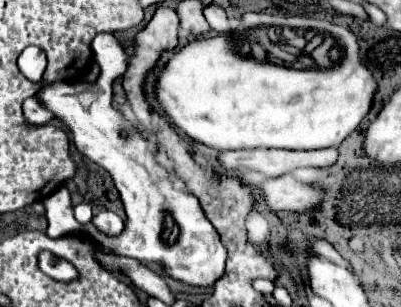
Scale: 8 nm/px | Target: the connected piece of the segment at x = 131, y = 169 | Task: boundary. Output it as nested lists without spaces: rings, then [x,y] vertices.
[[[101,33],[91,43],[93,60],[101,67],[101,75],[95,83],[85,81],[57,81],[41,85],[37,99],[65,125],[73,135],[77,151],[93,163],[103,163],[121,195],[125,207],[125,227],[119,235],[105,235],[93,223],[81,225],[73,217],[71,193],[62,185],[55,193],[43,199],[49,237],[63,237],[71,233],[85,233],[103,253],[127,255],[145,263],[161,263],[167,277],[191,285],[191,287],[213,287],[225,271],[227,249],[215,233],[215,227],[205,217],[199,201],[185,191],[173,189],[169,171],[155,163],[157,143],[147,139],[137,127],[133,127],[121,111],[111,107],[111,83],[125,73],[127,53],[111,33]]]

